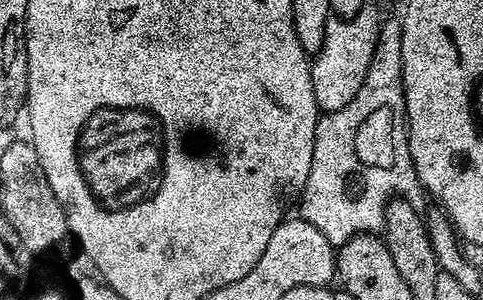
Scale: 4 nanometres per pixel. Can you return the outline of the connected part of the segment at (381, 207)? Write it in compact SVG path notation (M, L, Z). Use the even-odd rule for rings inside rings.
M398 18L382 20L373 61L369 61L369 73L365 73L365 81L357 91L357 97L353 97L345 109L320 114L313 133L313 165L309 165L309 177L297 203L298 214L321 229L321 233L325 233L331 246L336 249L355 235L382 232L383 218L392 199L402 197L408 201L419 201L425 195L419 186L407 136L407 102L401 65L402 32L403 25Z

